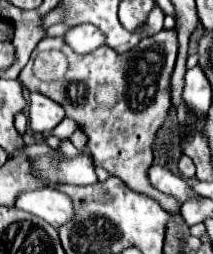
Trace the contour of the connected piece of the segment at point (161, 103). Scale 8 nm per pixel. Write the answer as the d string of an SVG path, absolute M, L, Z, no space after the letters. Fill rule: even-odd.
M162 30L154 36L142 38L132 52L118 54L108 46L94 50L92 54L80 56L76 54L64 38L44 38L36 46L34 54L40 50L60 50L68 58L68 72L62 80L56 82L42 82L32 72L32 58L20 72L20 82L30 92L40 92L58 104L64 106L66 116L78 122L82 132L88 136L88 150L94 158L96 166L106 168L112 176L118 176L128 188L134 192L142 192L154 198L166 212L180 214L180 202L170 196L162 194L148 182L148 166L152 164L152 142L156 132L162 128L166 114L170 110L170 74L172 64L176 62L176 32ZM102 82L112 84L118 90L118 104L114 108L100 108L96 104L96 92Z

